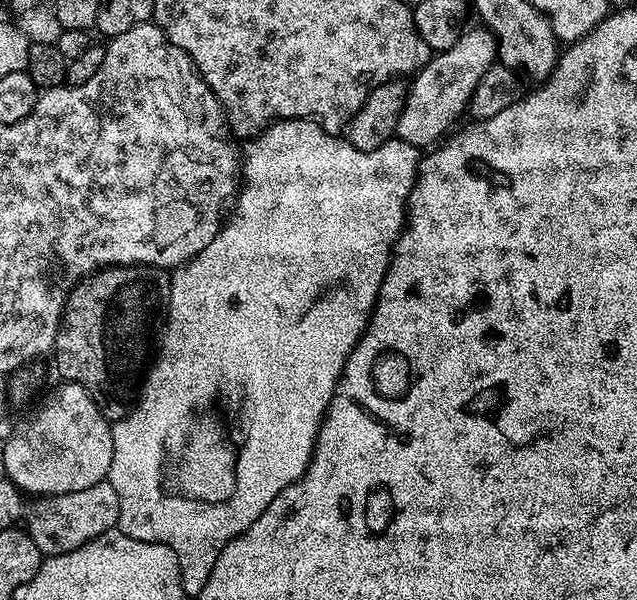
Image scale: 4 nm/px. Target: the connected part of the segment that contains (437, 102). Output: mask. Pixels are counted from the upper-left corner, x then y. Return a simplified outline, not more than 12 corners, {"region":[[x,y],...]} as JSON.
{"region":[[484,27],[413,76],[395,136],[419,149],[450,131],[497,60]]}

